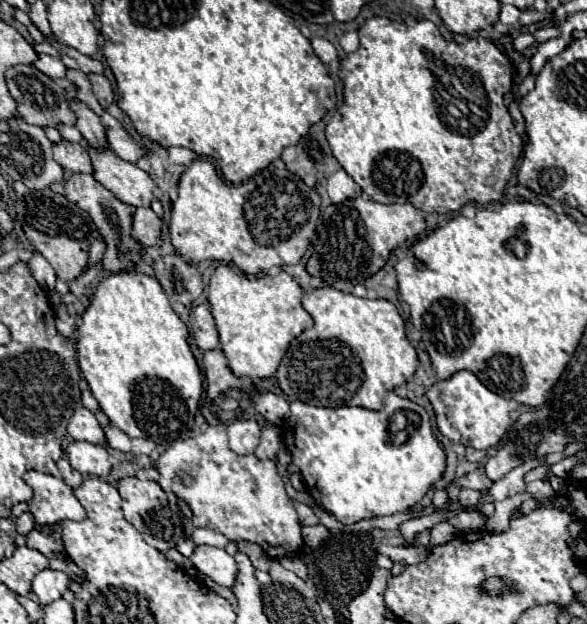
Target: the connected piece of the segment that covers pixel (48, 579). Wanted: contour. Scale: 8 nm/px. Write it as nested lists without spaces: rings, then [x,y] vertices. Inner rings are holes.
[[[43,569],[33,579],[33,593],[39,597],[39,603],[49,605],[59,599],[71,585],[71,577],[63,571]]]

